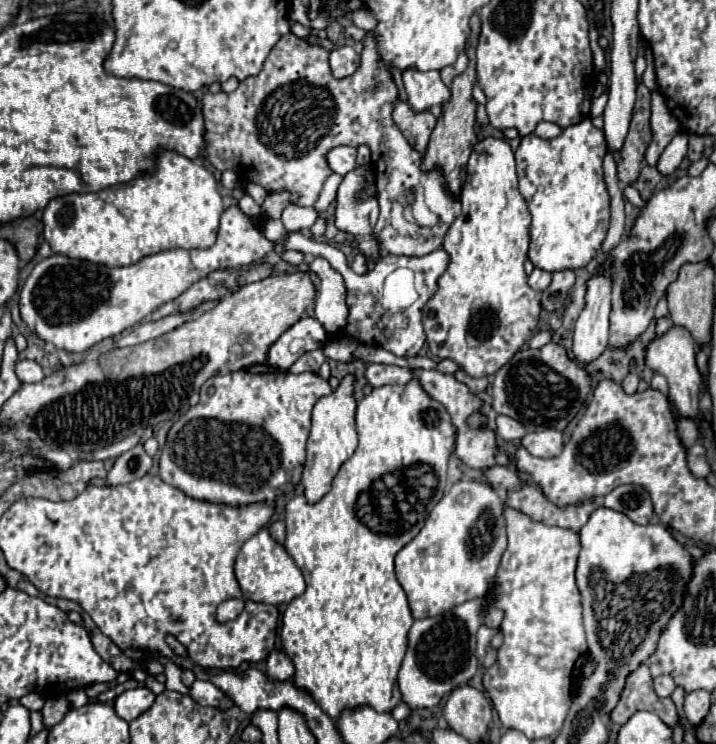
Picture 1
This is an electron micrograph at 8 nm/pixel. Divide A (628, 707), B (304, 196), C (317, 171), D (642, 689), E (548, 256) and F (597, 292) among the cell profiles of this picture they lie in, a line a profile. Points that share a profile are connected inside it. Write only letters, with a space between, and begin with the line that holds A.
A D
B C
E
F

